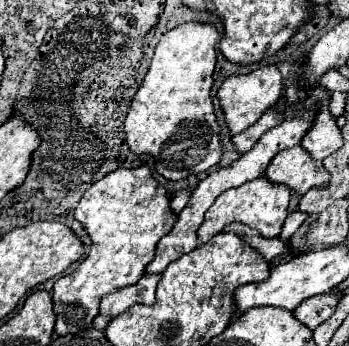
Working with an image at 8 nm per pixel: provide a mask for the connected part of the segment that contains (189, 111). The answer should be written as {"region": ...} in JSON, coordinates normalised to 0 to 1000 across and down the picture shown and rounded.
{"region":[[[530,64],[484,87],[444,133],[433,197],[358,341],[370,428],[387,445],[433,445],[450,497],[484,520],[599,491],[639,457],[633,364],[605,283],[622,121],[628,87],[593,64]]]}

